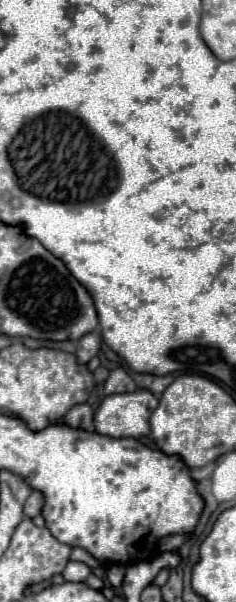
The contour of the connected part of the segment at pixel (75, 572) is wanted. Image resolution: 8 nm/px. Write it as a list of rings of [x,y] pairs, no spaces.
[[[70,561],[64,569],[64,579],[66,581],[84,581],[84,577],[90,575],[90,567],[84,565],[84,563],[76,563],[76,561]]]

